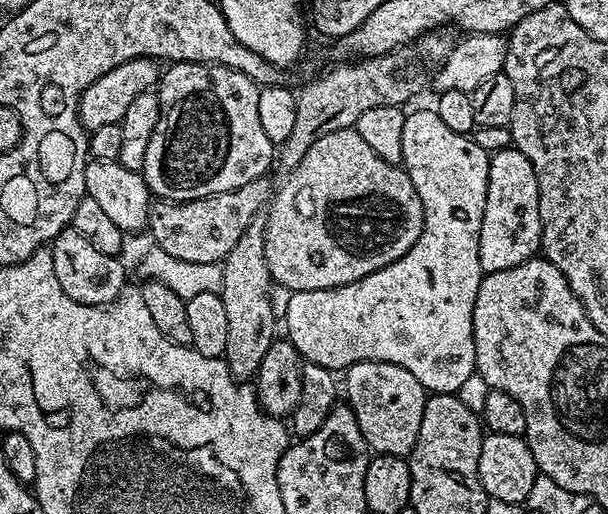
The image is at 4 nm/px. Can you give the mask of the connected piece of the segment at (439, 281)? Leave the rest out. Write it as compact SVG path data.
M430 107L419 108L416 112L413 110L407 112L405 118L405 131L401 134L401 146L403 147L402 167L407 169L409 178L421 198L423 207L423 229L421 238L413 242L413 246L397 262L361 278L357 282L349 282L345 286L336 288L326 288L325 290L313 290L312 292L292 292L292 298L289 299L289 308L285 317L287 324L286 339L290 340L291 345L299 352L304 361L315 363L317 366L323 366L330 370L346 370L352 364L362 360L380 360L401 366L421 382L424 390L431 394L455 394L458 393L461 382L469 378L475 372L475 347L473 346L473 306L477 298L477 290L481 286L484 278L481 258L479 257L479 235L481 234L481 218L485 210L485 198L487 197L487 183L489 182L489 162L491 157L488 149L483 149L477 141L466 132L449 130L445 122Z

